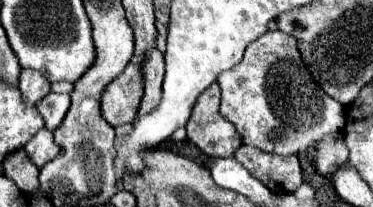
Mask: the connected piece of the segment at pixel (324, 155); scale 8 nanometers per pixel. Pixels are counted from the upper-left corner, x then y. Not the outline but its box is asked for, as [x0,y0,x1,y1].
[314,134,348,176]

